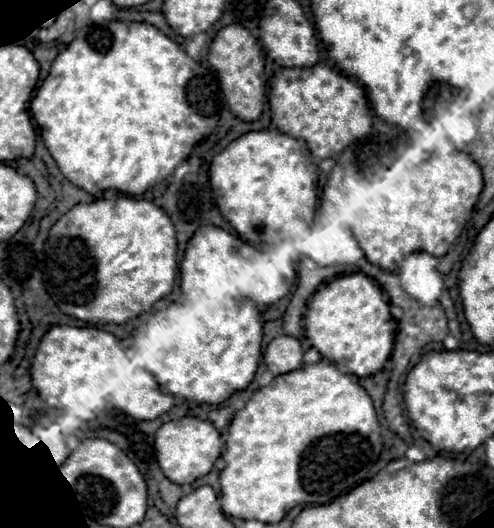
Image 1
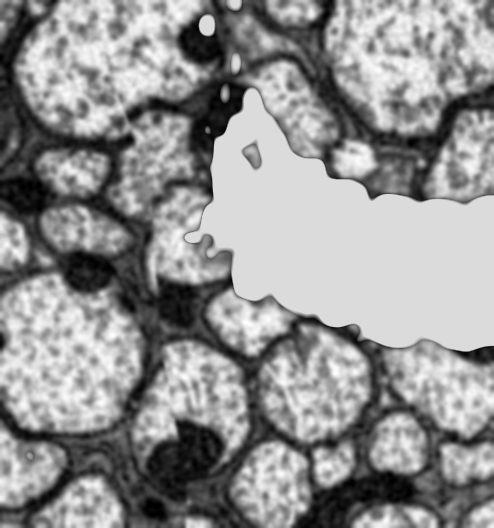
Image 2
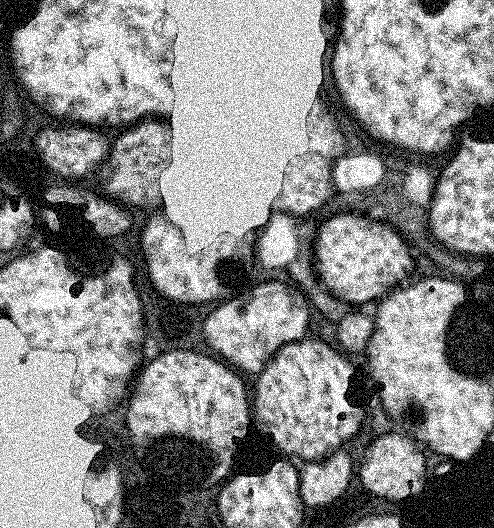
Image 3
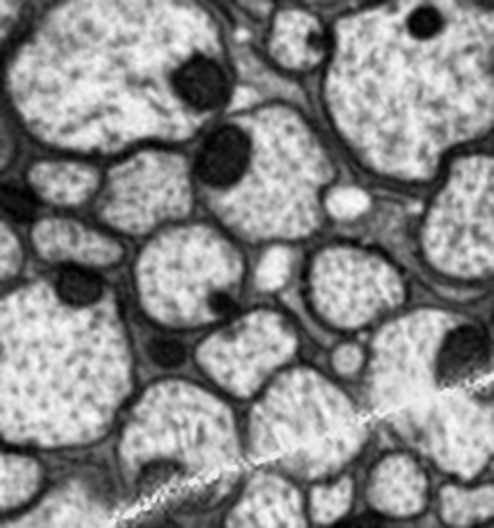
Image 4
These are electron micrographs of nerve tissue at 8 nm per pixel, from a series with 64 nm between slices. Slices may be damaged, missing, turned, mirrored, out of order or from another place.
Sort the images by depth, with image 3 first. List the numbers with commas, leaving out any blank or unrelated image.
3, 4, 1, 2

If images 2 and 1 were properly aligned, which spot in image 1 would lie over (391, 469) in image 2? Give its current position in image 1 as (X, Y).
(163, 453)

